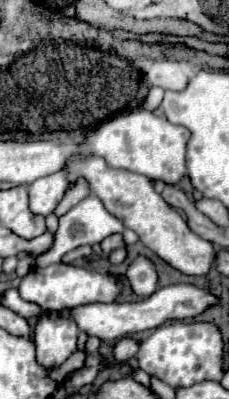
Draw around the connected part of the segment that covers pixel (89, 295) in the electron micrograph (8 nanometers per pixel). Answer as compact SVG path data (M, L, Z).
M51 264L45 268L33 268L21 280L23 300L39 304L43 310L49 310L49 312L65 312L67 308L97 304L97 302L109 304L109 302L115 302L121 292L123 292L123 284L119 276L113 276L109 272L95 272L83 266L71 266L71 264Z

